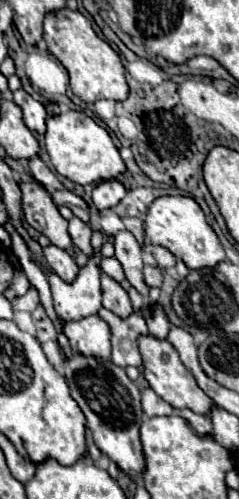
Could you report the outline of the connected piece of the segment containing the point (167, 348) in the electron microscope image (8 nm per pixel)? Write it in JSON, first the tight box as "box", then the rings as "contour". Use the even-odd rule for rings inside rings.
{"box":[138,334,214,416],"contour":[[[142,334],[142,336],[138,336],[138,350],[140,350],[140,356],[142,356],[142,374],[148,380],[150,388],[160,398],[164,398],[176,410],[190,408],[198,414],[204,414],[204,416],[208,414],[208,406],[212,406],[214,402],[198,388],[196,380],[186,370],[186,366],[180,362],[180,356],[176,354],[176,348],[168,340],[160,340],[152,334]]]}

